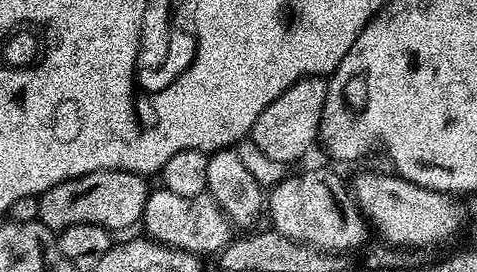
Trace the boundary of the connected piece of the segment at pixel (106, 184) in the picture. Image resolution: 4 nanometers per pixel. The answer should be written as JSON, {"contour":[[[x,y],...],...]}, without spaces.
{"contour":[[[119,170],[92,172],[79,178],[71,178],[67,182],[59,182],[51,186],[51,190],[41,193],[37,220],[44,223],[54,234],[67,226],[80,224],[103,226],[110,230],[129,228],[140,221],[145,209],[151,191],[150,185],[145,184],[148,184],[146,177]]]}

